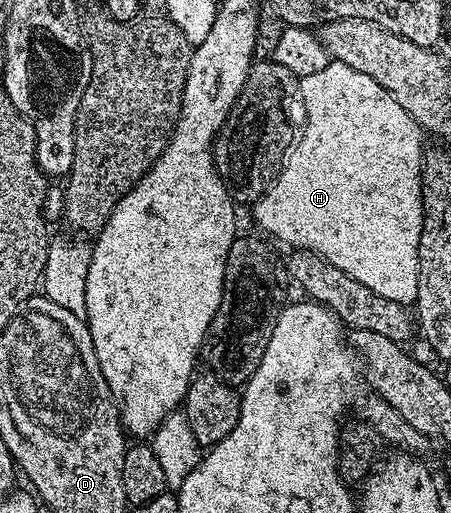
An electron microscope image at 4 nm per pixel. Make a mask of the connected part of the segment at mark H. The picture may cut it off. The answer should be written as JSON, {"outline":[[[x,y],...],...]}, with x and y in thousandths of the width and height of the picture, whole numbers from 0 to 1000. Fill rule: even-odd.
{"outline":[[[729,121],[718,133],[710,133],[701,142],[692,142],[690,154],[674,164],[674,189],[681,189],[683,218],[690,218],[690,240],[683,242],[683,257],[674,267],[674,279],[656,290],[647,312],[641,312],[639,327],[630,329],[625,339],[616,339],[612,351],[596,359],[585,380],[568,392],[563,411],[568,411],[568,437],[579,444],[579,454],[596,452],[612,468],[623,468],[647,487],[672,487],[678,491],[703,491],[723,511],[749,519],[776,542],[803,550],[803,558],[820,558],[829,573],[847,581],[865,581],[874,589],[898,596],[920,595],[922,575],[927,573],[927,472],[936,456],[936,433],[940,431],[940,402],[931,396],[931,314],[936,310],[936,279],[931,281],[931,263],[936,251],[922,240],[920,230],[867,187],[851,187],[856,173],[829,152],[807,156],[807,138],[796,140],[776,129],[747,121]]]}

